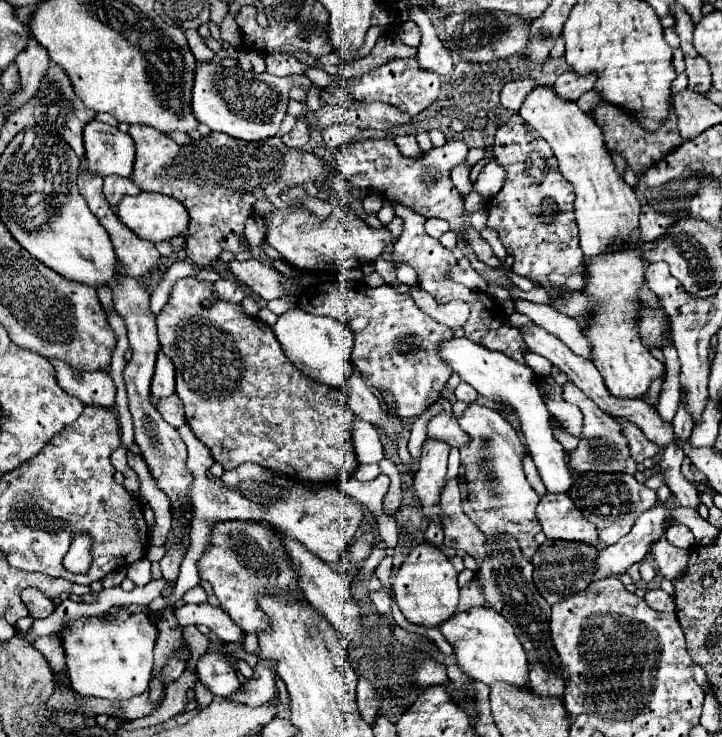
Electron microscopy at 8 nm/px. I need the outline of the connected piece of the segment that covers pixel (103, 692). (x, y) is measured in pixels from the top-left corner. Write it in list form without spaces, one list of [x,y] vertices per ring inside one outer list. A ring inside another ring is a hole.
[[[126,605],[114,619],[106,619],[104,615],[78,619],[62,631],[62,637],[70,683],[80,695],[128,699],[148,689],[152,679],[152,649],[158,637],[148,607]]]

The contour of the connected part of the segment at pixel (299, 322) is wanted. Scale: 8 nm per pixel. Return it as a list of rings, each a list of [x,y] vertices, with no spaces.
[[[295,307],[278,317],[278,321],[272,327],[276,339],[280,341],[286,357],[310,379],[324,383],[328,387],[344,387],[348,377],[354,371],[352,365],[352,345],[354,335],[344,325],[338,323],[338,319],[310,315],[306,311]]]

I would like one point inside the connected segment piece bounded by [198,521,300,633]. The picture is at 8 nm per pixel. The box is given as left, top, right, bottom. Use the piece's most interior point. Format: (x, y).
(244, 559)

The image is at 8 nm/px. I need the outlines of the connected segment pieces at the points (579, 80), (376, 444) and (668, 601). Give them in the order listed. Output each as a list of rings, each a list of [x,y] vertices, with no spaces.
[[[566,71],[562,73],[556,83],[554,83],[554,91],[562,97],[562,99],[570,99],[576,101],[582,93],[586,93],[588,89],[594,87],[598,75],[590,73],[590,75],[578,75],[574,71]]]
[[[354,415],[352,441],[354,441],[354,451],[356,451],[358,463],[378,463],[384,457],[378,429],[358,415]]]
[[[662,589],[646,591],[646,603],[658,611],[674,611],[674,607],[676,607],[674,599],[668,593],[664,593]]]

